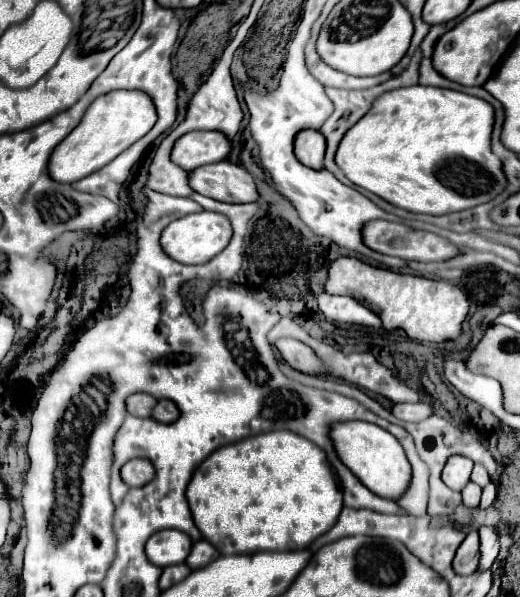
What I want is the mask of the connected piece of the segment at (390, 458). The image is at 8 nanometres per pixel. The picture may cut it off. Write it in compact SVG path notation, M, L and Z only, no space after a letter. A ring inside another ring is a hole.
M362 420L334 422L330 426L330 440L334 444L334 450L340 462L346 468L350 468L350 472L358 480L362 480L372 492L388 500L396 500L404 494L410 482L410 464L400 442L390 432L380 430L378 426L370 422L362 422Z

